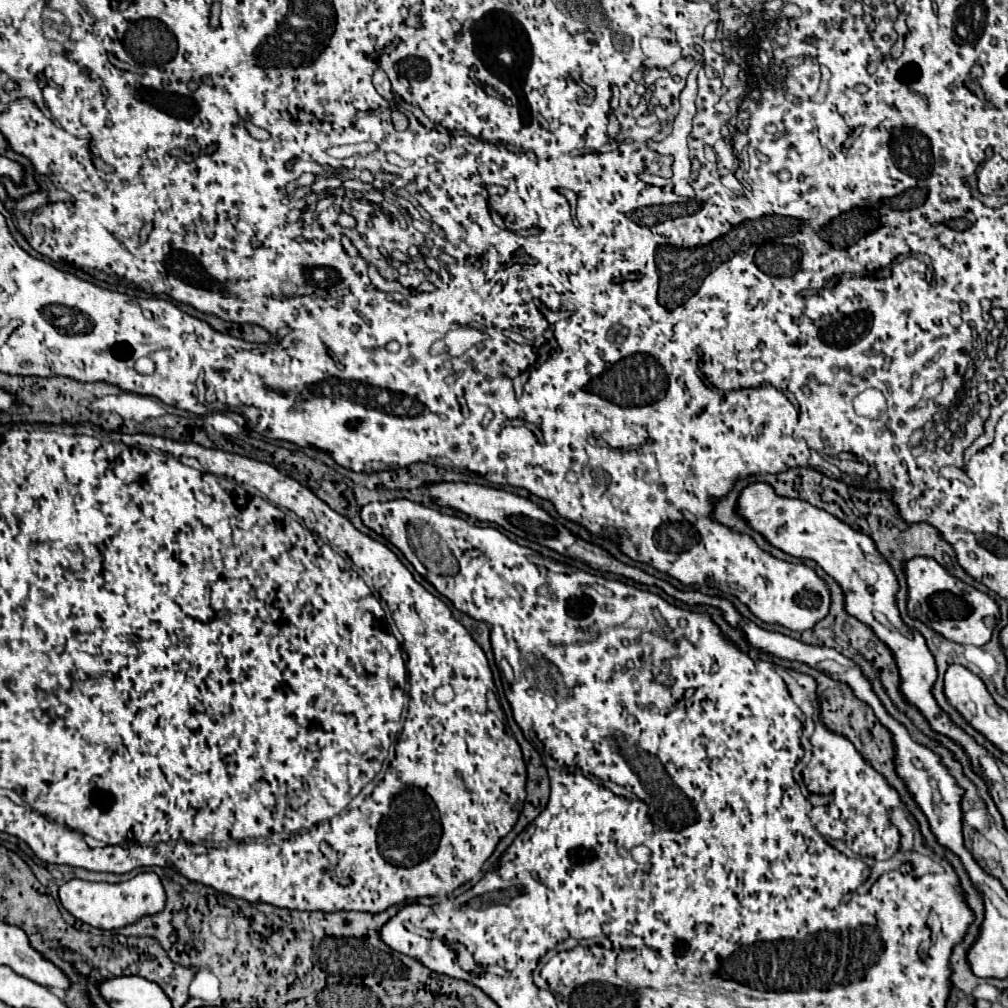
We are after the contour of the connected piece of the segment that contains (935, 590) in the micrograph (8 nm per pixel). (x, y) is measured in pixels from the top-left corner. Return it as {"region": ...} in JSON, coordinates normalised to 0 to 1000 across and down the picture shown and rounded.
{"region":[[[909,553],[897,557],[897,568],[901,578],[901,600],[899,606],[907,614],[917,616],[931,630],[952,640],[976,640],[984,632],[984,624],[990,614],[990,600],[978,588],[954,578],[952,574],[940,570],[927,555]]]}

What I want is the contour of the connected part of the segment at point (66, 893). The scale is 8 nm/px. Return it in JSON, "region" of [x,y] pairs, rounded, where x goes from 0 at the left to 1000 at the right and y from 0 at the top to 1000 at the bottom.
{"region":[[[139,866],[123,876],[91,876],[81,872],[71,872],[60,878],[58,884],[62,900],[71,906],[75,912],[95,920],[95,922],[121,922],[131,916],[137,916],[145,908],[155,908],[165,898],[163,880],[155,866]]]}

